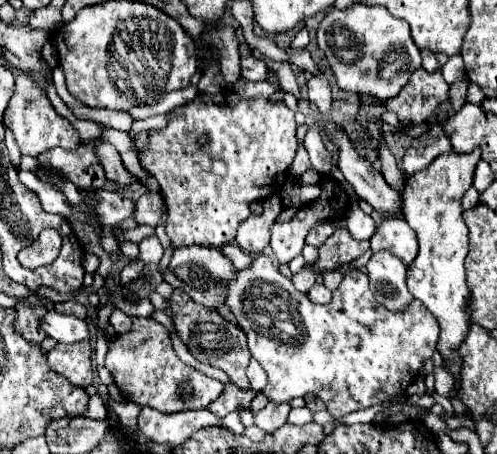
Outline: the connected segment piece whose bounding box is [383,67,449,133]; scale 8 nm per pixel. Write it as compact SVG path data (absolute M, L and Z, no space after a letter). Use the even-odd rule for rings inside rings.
M419 67L399 95L383 101L387 111L393 111L401 123L401 131L421 125L435 117L437 109L449 101L449 85L441 75L441 69L429 73ZM405 121L409 125L405 125Z

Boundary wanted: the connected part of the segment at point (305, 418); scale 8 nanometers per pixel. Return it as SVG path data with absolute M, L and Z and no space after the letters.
M301 407L301 409L291 409L289 413L289 423L293 425L305 425L313 421L313 413L307 409L307 407Z

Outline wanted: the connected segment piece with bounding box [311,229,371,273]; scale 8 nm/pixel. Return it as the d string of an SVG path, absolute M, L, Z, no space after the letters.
M337 229L325 243L319 247L319 255L315 263L311 265L315 273L333 271L339 265L351 263L353 259L361 257L365 251L369 251L369 241L357 241L351 237L347 229Z

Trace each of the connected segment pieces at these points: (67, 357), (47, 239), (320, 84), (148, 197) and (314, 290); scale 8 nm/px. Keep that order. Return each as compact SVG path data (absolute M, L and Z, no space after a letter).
M87 341L73 345L57 345L47 353L49 367L69 379L77 387L89 387L93 383L91 369L91 347Z
M45 229L39 235L39 239L35 239L29 247L25 247L19 253L19 263L23 267L29 267L29 269L37 269L37 267L49 265L59 255L61 243L63 243L63 239L61 239L61 235L55 229Z
M325 75L311 77L307 87L309 87L309 101L315 103L321 111L327 111L331 107L331 87L329 87Z
M145 193L137 199L137 209L135 209L135 219L137 223L145 223L151 227L157 227L159 221L163 219L163 215L167 213L165 209L165 201L159 193Z
M317 283L317 285L313 285L313 287L311 287L311 291L307 293L307 297L309 297L313 303L327 305L327 301L331 301L331 291L329 291L325 285Z

